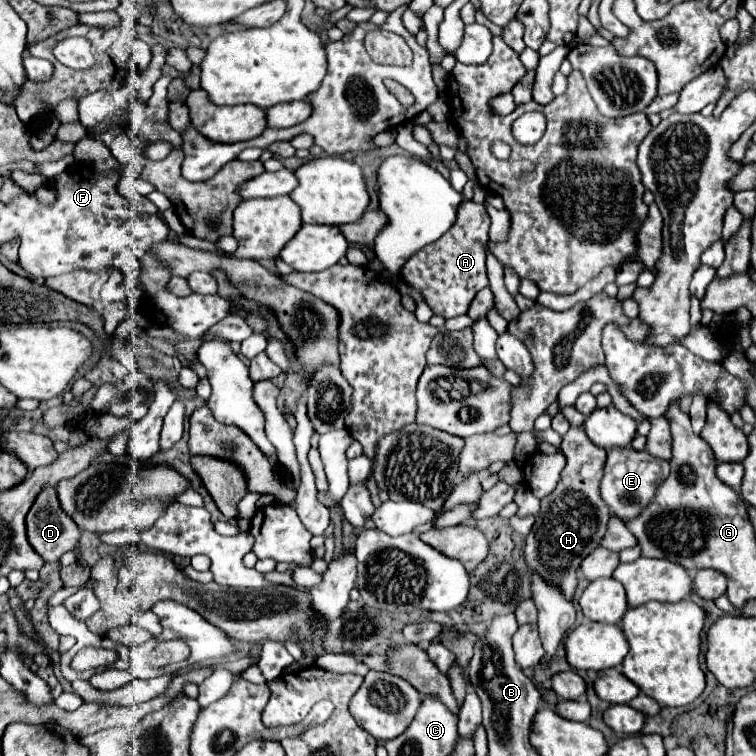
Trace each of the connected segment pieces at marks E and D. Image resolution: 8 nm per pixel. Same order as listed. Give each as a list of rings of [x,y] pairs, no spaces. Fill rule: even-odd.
[[[632,446],[612,448],[608,452],[604,478],[600,484],[600,496],[608,504],[612,516],[620,518],[622,522],[628,522],[628,520],[640,516],[640,512],[652,502],[656,488],[668,478],[668,472],[670,472],[670,464],[650,456],[646,450],[636,452],[636,450],[632,450]]]
[[[44,488],[38,498],[34,500],[28,516],[26,516],[26,534],[30,540],[30,546],[44,558],[44,562],[60,562],[60,556],[68,550],[74,550],[80,540],[80,530],[72,522],[68,514],[60,508],[60,502],[56,498],[56,488]]]

